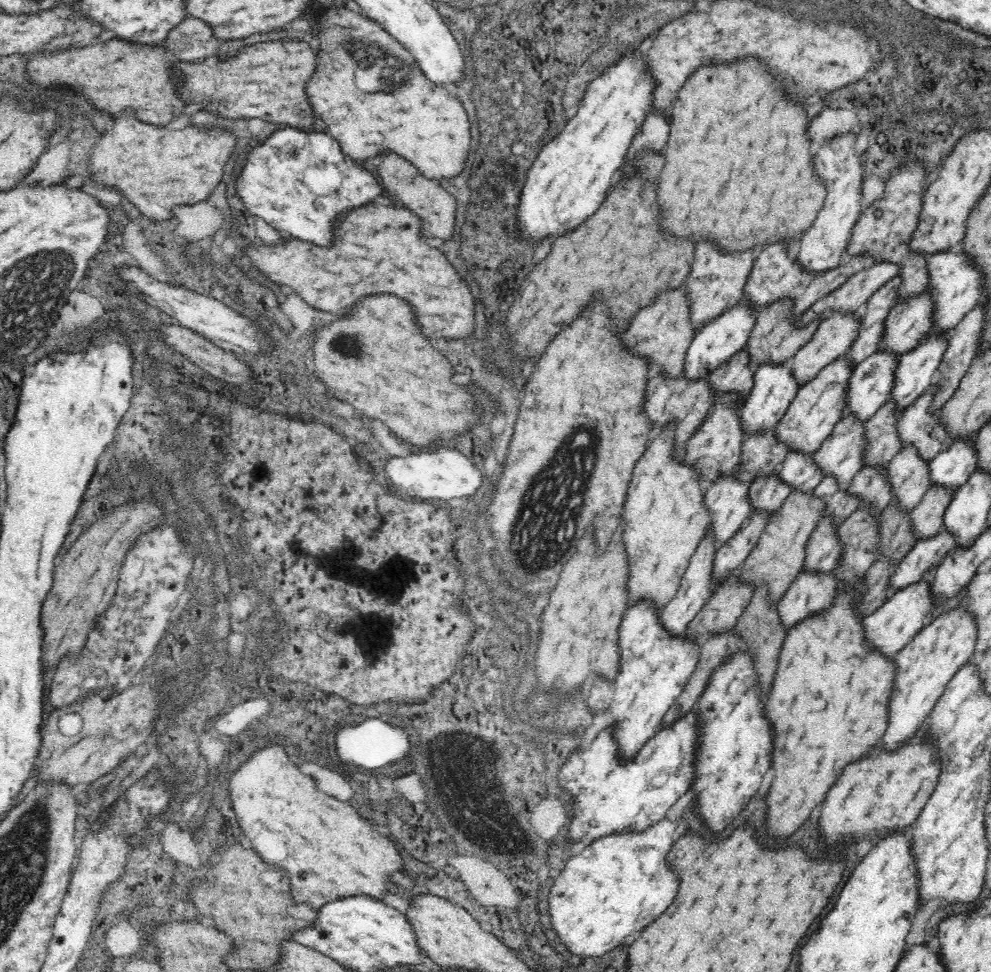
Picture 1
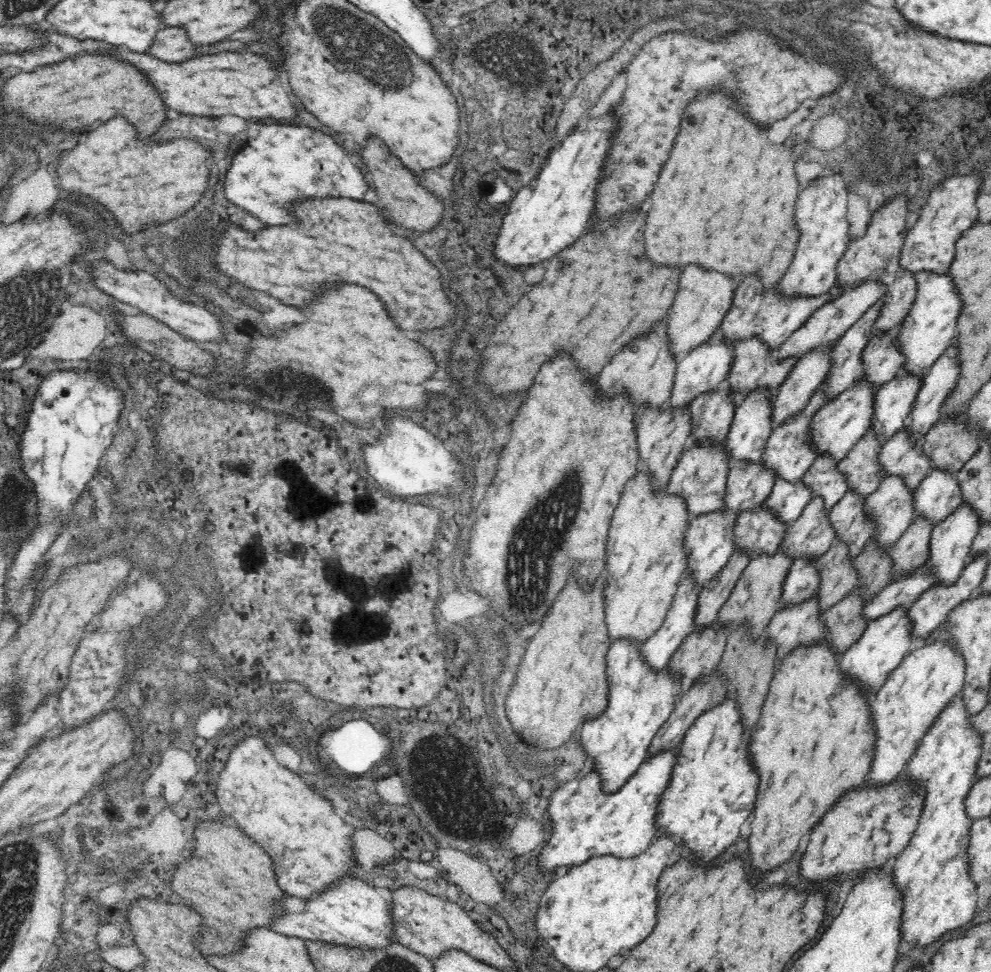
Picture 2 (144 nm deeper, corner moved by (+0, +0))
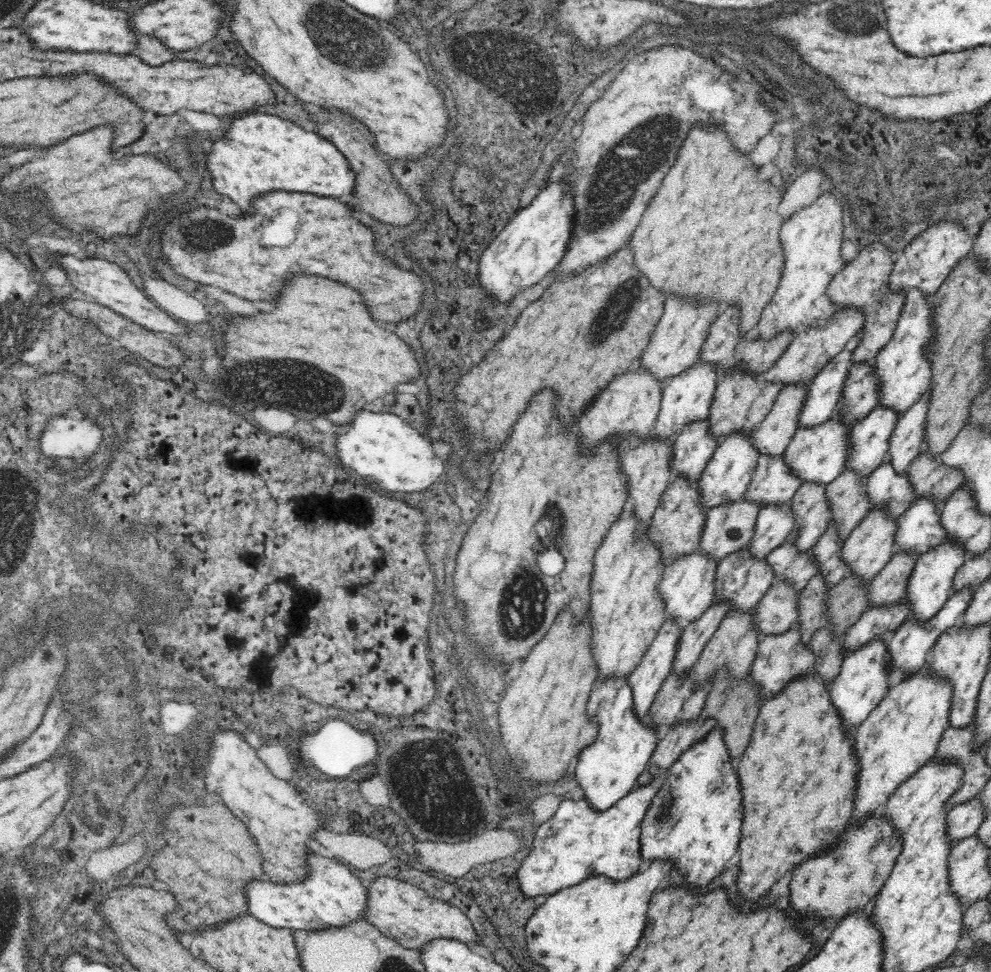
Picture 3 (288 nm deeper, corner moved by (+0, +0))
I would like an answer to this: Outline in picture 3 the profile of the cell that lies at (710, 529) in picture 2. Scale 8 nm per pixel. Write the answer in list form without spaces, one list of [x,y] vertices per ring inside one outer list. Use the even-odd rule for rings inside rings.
[[[702,546],[686,552],[686,554],[678,554],[674,556],[666,568],[664,568],[664,576],[662,582],[658,586],[664,602],[666,602],[666,610],[668,616],[674,618],[674,622],[678,622],[678,626],[686,628],[688,624],[692,624],[694,620],[698,620],[704,610],[708,606],[714,604],[716,600],[716,576],[718,576],[718,558],[714,558],[710,552],[706,552]]]

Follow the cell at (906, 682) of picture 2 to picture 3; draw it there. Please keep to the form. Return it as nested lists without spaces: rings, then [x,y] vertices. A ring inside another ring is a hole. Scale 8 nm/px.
[[[926,662],[916,672],[906,674],[906,678],[900,684],[890,686],[886,698],[880,700],[878,706],[860,722],[860,726],[854,732],[856,754],[860,756],[860,778],[858,778],[858,792],[856,792],[856,810],[852,814],[852,820],[862,820],[872,812],[882,810],[888,804],[892,792],[906,778],[910,778],[924,762],[928,762],[932,756],[938,754],[938,744],[950,726],[952,696],[954,696],[952,680],[948,676],[934,672]]]

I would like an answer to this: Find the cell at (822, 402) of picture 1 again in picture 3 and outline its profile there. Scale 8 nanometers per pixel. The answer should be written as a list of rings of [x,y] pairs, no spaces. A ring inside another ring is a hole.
[[[784,452],[760,454],[758,468],[748,486],[746,498],[762,502],[762,508],[768,502],[790,502],[802,482],[804,480],[788,466]]]

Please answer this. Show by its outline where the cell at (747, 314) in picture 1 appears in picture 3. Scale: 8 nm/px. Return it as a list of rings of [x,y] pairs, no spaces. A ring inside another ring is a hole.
[[[698,360],[692,366],[688,366],[686,370],[682,370],[676,376],[670,376],[664,382],[664,396],[662,396],[662,410],[660,416],[656,420],[656,428],[652,432],[652,436],[656,438],[668,438],[668,436],[678,436],[682,432],[682,428],[686,426],[686,422],[692,420],[706,420],[710,416],[710,408],[714,402],[714,394],[716,394],[716,386],[718,386],[718,366],[716,362],[710,360]]]

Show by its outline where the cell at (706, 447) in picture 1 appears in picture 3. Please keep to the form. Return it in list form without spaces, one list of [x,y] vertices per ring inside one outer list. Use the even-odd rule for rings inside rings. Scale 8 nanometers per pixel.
[[[678,474],[676,478],[672,478],[652,518],[652,534],[650,534],[652,540],[660,544],[662,554],[666,556],[666,564],[678,554],[686,554],[700,548],[702,534],[708,524],[708,514],[706,514],[708,510],[704,506],[706,506],[704,492],[698,480],[690,480],[686,474]]]

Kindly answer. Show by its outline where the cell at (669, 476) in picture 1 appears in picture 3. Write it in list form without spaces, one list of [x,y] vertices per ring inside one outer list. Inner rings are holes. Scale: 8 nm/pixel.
[[[628,502],[624,512],[610,524],[596,552],[590,614],[594,636],[592,652],[600,678],[612,674],[630,678],[668,618],[666,602],[658,590],[666,568],[666,556],[650,534],[652,522],[642,522],[636,516],[634,506]]]

